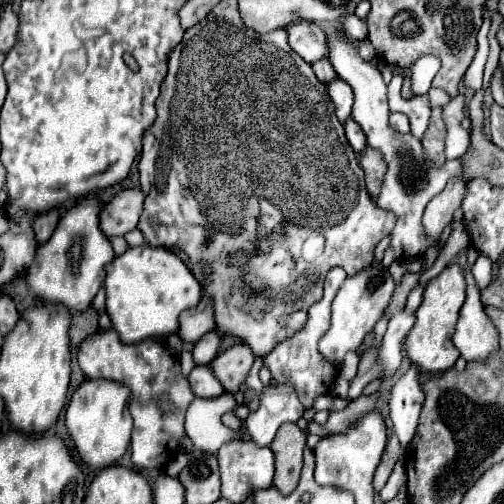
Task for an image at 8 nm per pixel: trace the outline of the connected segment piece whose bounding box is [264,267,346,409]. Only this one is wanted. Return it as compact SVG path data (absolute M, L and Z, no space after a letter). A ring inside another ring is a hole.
M334 267L324 279L324 295L322 295L322 299L316 301L310 307L306 325L298 333L294 333L292 337L280 341L264 357L264 365L272 371L272 377L284 377L284 381L296 385L296 393L298 393L298 397L300 397L300 401L302 401L302 405L306 409L312 407L312 403L314 403L314 399L318 395L324 395L324 393L330 391L330 387L332 387L332 383L334 383L334 379L338 375L338 369L340 369L338 363L330 363L330 361L326 361L322 357L322 353L318 351L318 341L330 327L330 305L332 305L332 301L334 301L334 297L336 297L336 293L338 293L338 289L340 289L344 279L346 279L346 271L342 267Z

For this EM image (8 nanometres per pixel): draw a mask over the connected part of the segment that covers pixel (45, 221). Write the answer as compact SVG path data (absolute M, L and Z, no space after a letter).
M54 211L54 213L42 213L42 217L36 217L34 219L32 229L34 229L34 239L36 239L38 245L40 243L46 243L52 237L58 221L60 221L58 211Z

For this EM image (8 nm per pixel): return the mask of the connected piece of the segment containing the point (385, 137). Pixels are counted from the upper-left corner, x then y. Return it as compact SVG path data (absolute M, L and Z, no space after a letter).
M338 25L330 35L328 35L328 59L334 65L334 71L338 77L346 79L348 85L354 89L354 107L352 107L352 117L360 123L364 129L364 135L368 139L368 145L378 149L388 165L388 171L382 181L380 195L376 203L382 209L388 209L396 213L398 221L396 227L390 233L390 249L394 251L394 257L398 261L406 261L412 257L420 257L432 241L428 241L422 225L422 213L432 197L436 197L448 183L448 179L454 173L460 173L460 161L446 161L442 167L430 167L430 181L426 185L426 165L424 165L424 149L422 141L414 137L412 133L398 133L388 125L388 99L386 99L386 83L378 67L370 61L364 61L358 55L358 41L352 41L344 35L342 27Z

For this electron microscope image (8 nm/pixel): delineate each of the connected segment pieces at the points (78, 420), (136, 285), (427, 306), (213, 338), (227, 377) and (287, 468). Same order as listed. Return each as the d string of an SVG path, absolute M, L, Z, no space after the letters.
M86 379L70 399L66 409L66 427L80 459L92 469L104 469L116 463L130 445L130 427L124 421L124 409L130 389L116 381Z
M138 245L106 265L106 313L124 343L138 343L148 337L168 337L178 331L178 315L198 305L202 287L188 265L166 247Z
M456 263L448 265L438 277L428 281L422 305L418 307L416 313L418 315L416 323L406 335L406 355L420 369L420 373L442 373L450 369L460 357L460 351L452 343L452 335L464 299L466 299L466 281L462 269Z
M210 331L206 337L202 337L202 341L198 341L196 343L196 347L194 347L194 361L198 363L198 365L208 365L214 357L216 357L216 353L218 353L218 343L220 343L220 337L218 337L218 333L216 331Z
M232 345L224 353L220 353L210 365L216 377L222 381L224 389L228 393L238 393L244 379L248 377L252 363L254 353L248 349L248 345Z
M286 423L278 429L270 449L276 455L276 475L274 485L284 493L290 495L298 481L302 471L302 453L306 447L306 433L298 429L296 423Z

